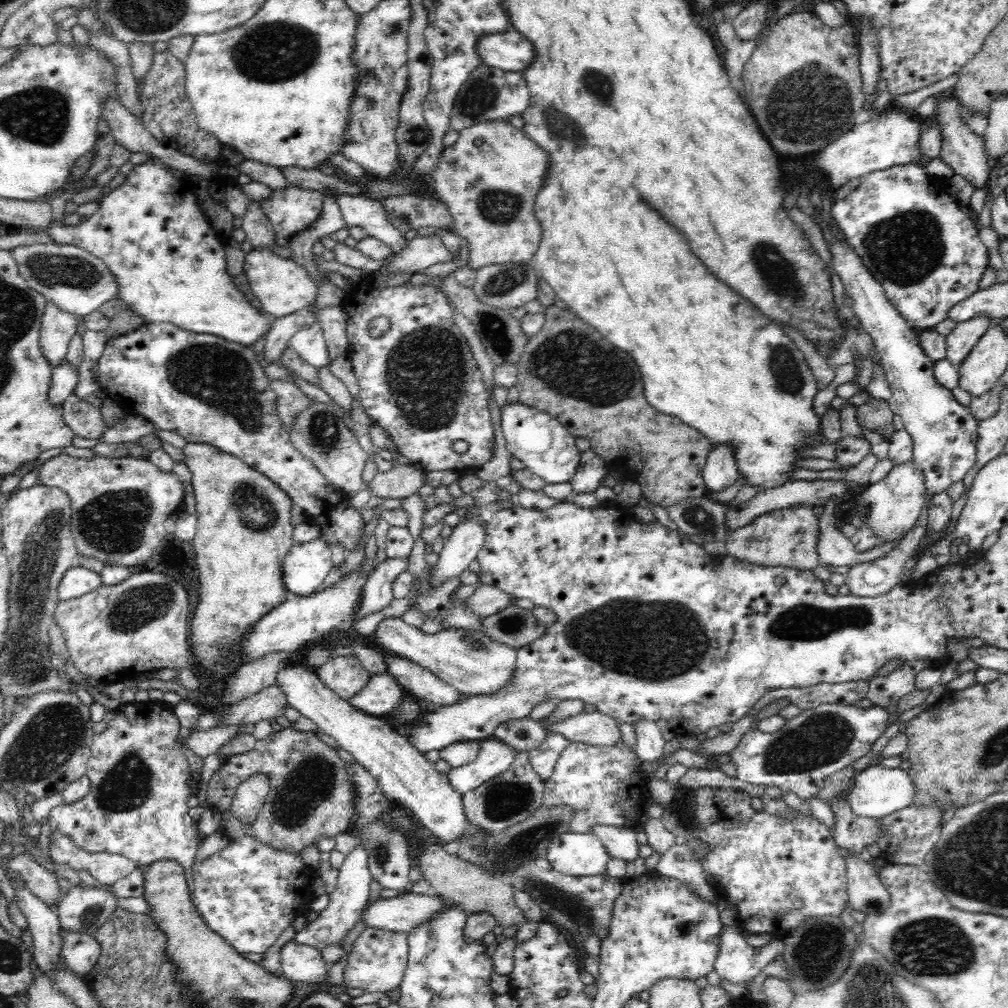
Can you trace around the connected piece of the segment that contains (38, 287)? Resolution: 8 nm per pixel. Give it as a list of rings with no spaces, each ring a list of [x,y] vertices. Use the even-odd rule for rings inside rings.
[[[54,243],[21,245],[12,248],[10,255],[16,263],[16,271],[27,285],[40,293],[47,301],[62,312],[86,316],[101,304],[114,298],[118,292],[116,277],[102,260],[82,248]]]

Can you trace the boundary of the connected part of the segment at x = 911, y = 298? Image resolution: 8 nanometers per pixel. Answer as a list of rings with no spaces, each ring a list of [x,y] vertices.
[[[916,163],[900,164],[888,167],[886,170],[879,170],[867,174],[861,179],[861,184],[852,189],[852,193],[844,200],[835,200],[830,208],[831,217],[834,219],[836,232],[843,240],[852,247],[852,250],[862,263],[864,267],[870,271],[870,274],[879,282],[884,289],[884,294],[892,306],[900,313],[900,316],[906,320],[909,326],[915,330],[921,328],[932,328],[936,326],[940,320],[946,319],[948,308],[958,304],[962,299],[972,296],[974,292],[978,291],[978,281],[986,267],[989,265],[989,251],[986,245],[983,244],[979,237],[979,231],[976,224],[968,219],[968,215],[960,210],[960,205],[956,203],[950,196],[948,190],[947,178],[932,177],[922,167]]]

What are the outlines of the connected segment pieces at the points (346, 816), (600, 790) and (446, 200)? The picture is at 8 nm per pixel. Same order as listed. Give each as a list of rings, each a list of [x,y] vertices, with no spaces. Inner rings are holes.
[[[292,727],[285,728],[279,732],[270,733],[262,740],[257,740],[252,750],[242,754],[232,755],[229,761],[211,776],[205,779],[206,788],[205,804],[221,816],[218,831],[228,836],[230,842],[240,839],[244,835],[254,836],[256,841],[271,846],[276,850],[285,850],[290,853],[300,854],[304,848],[317,842],[322,838],[335,838],[337,834],[349,832],[352,822],[352,785],[348,781],[346,763],[338,757],[336,749],[329,747],[316,737],[315,731],[299,732]],[[255,774],[268,777],[268,794],[265,798],[261,813],[254,824],[242,827],[231,810],[231,802],[236,789],[242,782],[248,780]]]
[[[623,741],[611,747],[570,743],[558,758],[552,776],[543,781],[542,803],[571,806],[574,811],[569,826],[572,832],[588,833],[596,824],[634,829],[643,823],[634,806],[642,806],[649,793],[648,783],[640,768],[642,763]]]
[[[490,121],[481,122],[474,126],[469,126],[459,131],[459,137],[456,142],[448,147],[444,147],[442,154],[436,164],[436,168],[433,170],[430,178],[428,179],[428,186],[431,187],[432,194],[436,199],[439,199],[449,208],[452,218],[455,222],[455,232],[462,238],[468,240],[467,246],[469,247],[469,254],[464,266],[470,267],[474,270],[484,268],[491,264],[502,264],[507,262],[515,263],[530,263],[534,253],[538,248],[538,242],[540,242],[540,223],[536,221],[536,215],[534,215],[534,198],[536,198],[536,192],[540,190],[542,182],[544,182],[544,170],[548,168],[548,155],[534,143],[534,141],[528,139],[522,129],[516,129],[510,122],[506,121]],[[476,138],[482,138],[484,141],[480,146],[476,145]]]

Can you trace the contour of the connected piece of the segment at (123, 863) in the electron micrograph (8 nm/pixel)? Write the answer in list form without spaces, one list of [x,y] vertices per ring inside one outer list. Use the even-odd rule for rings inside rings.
[[[57,827],[49,836],[49,854],[52,862],[69,866],[77,874],[86,871],[102,885],[112,887],[117,880],[131,874],[136,863],[121,854],[110,852],[91,852],[78,846],[73,838],[60,832]]]

